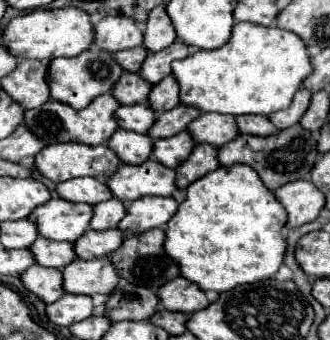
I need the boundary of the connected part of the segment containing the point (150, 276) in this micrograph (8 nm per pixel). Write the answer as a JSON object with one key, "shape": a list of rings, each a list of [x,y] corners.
{"shape":[[[151,229],[147,233],[133,235],[133,237],[125,239],[123,245],[115,253],[111,253],[111,261],[119,269],[119,275],[123,279],[127,279],[133,285],[147,285],[147,289],[153,289],[157,293],[159,287],[163,287],[167,281],[181,275],[179,265],[165,253],[163,243],[165,243],[163,229]]]}

